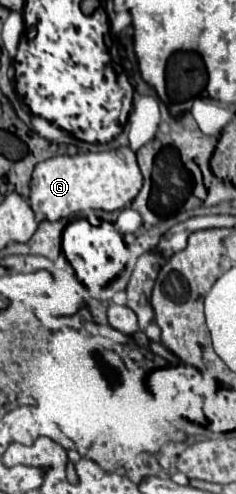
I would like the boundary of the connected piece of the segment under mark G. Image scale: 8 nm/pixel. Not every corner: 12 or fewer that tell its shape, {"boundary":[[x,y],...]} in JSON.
{"boundary":[[130,147],[56,155],[30,201],[50,221],[118,211],[142,189]]}

